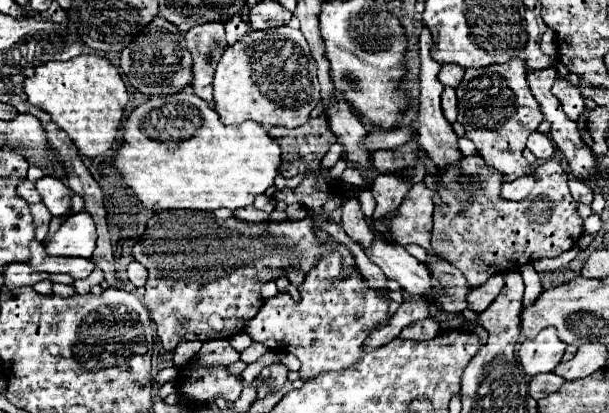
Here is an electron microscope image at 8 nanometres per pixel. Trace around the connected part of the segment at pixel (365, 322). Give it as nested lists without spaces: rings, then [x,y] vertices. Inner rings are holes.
[[[329,253],[319,259],[301,287],[301,301],[295,303],[291,295],[277,295],[267,299],[261,311],[247,323],[245,333],[277,353],[293,353],[301,361],[301,379],[307,381],[327,371],[343,371],[363,357],[363,339],[377,323],[387,321],[389,295],[381,297],[369,289],[359,271],[341,277],[345,271],[339,255]],[[361,313],[361,319],[357,319]]]

